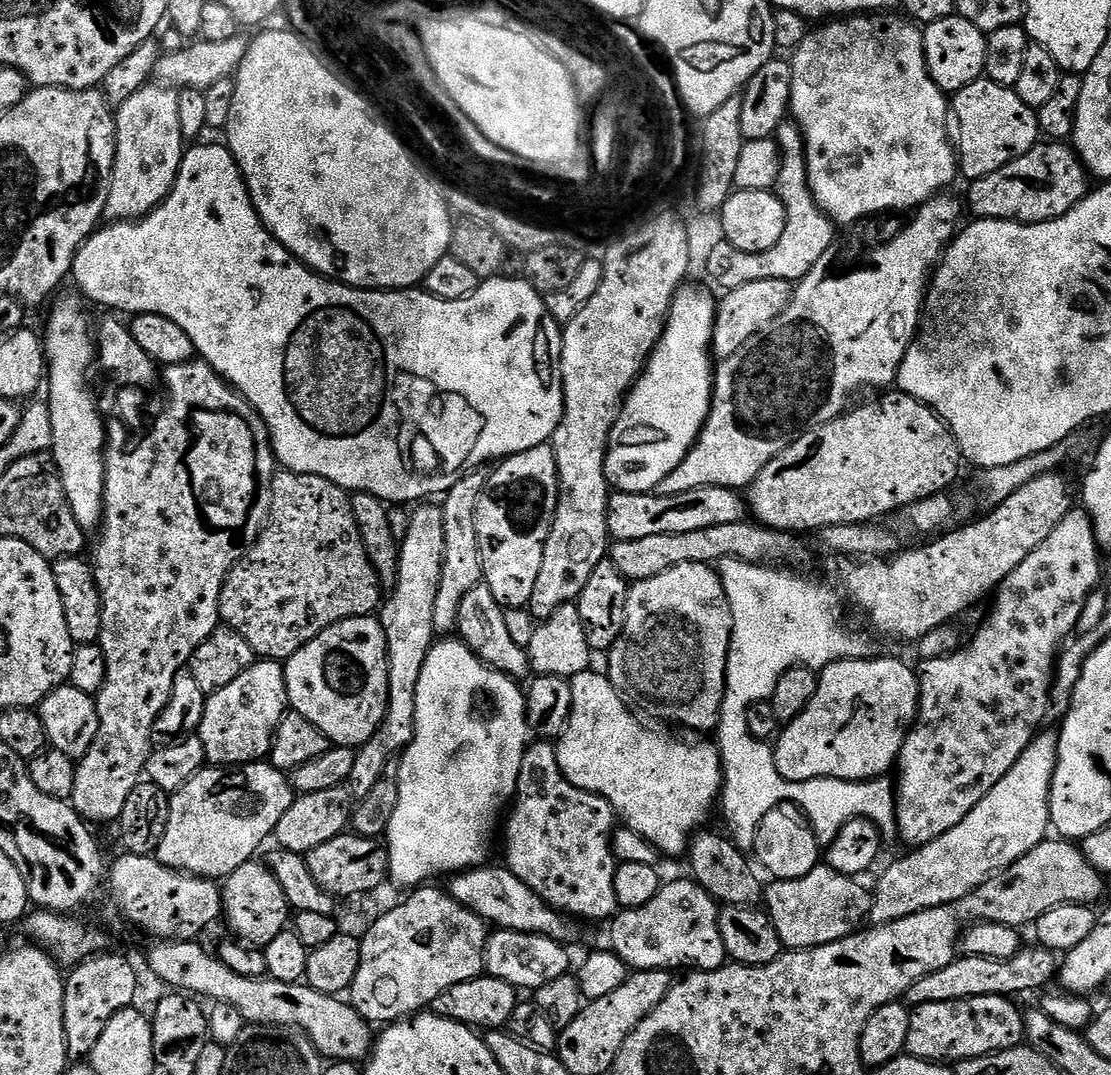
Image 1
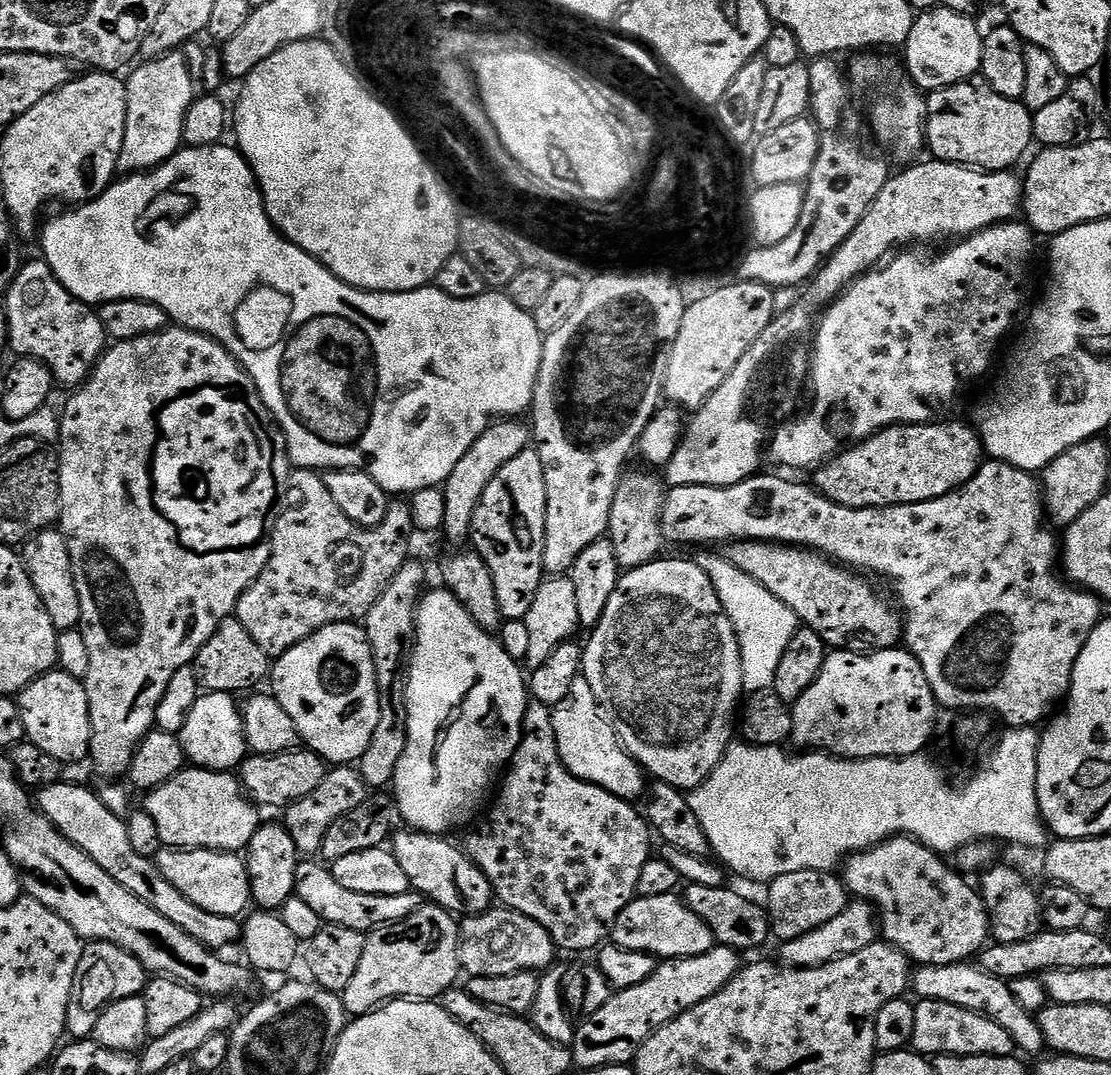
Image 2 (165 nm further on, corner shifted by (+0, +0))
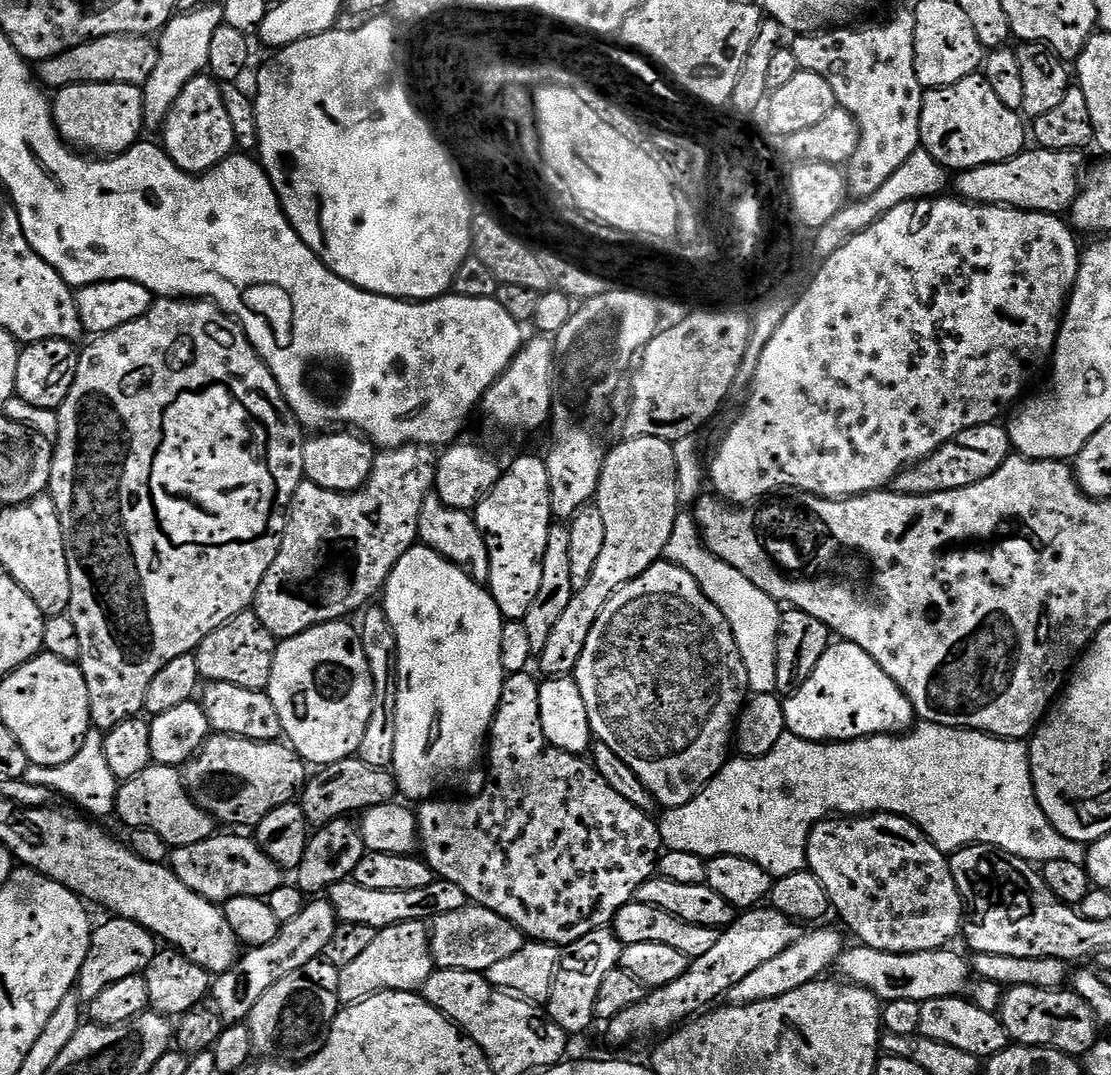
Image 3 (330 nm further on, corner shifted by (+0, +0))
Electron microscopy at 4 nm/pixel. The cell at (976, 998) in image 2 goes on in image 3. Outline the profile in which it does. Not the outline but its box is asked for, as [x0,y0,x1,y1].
[838,946,970,1004]

